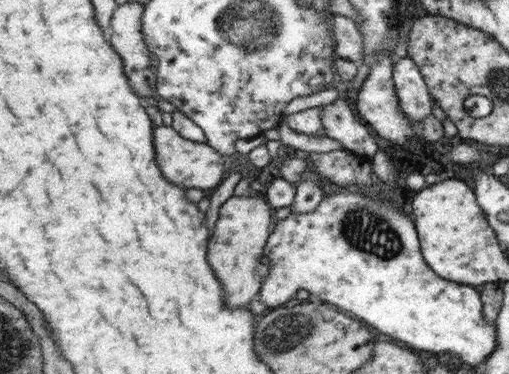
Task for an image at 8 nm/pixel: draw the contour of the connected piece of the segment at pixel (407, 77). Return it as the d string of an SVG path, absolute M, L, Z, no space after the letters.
M409 56L397 59L392 79L400 109L411 121L419 124L432 111L431 100L421 74L417 72L417 66L409 60Z

